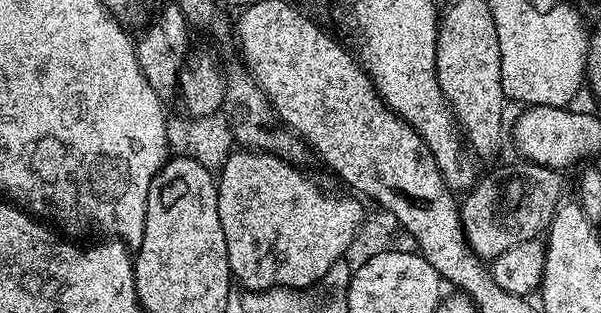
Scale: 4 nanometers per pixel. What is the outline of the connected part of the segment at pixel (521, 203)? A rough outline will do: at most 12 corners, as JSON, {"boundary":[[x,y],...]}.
{"boundary":[[527,159],[459,202],[464,239],[493,259],[543,234],[563,176]]}

